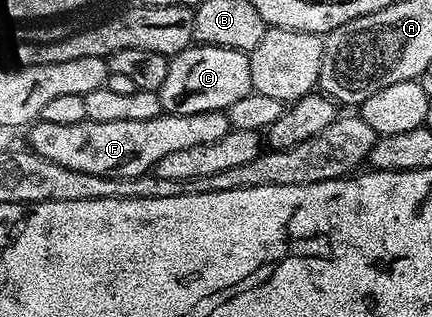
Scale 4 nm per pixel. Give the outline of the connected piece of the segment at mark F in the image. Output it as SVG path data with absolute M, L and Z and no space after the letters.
M210 111L209 113L189 113L188 115L168 115L166 113L151 117L149 121L97 121L82 119L75 125L53 125L42 121L30 128L30 150L37 152L49 161L57 161L57 165L65 165L65 169L77 169L77 173L93 173L96 177L137 177L146 175L161 161L161 157L169 157L169 153L177 153L181 149L193 149L193 145L209 145L213 141L221 141L232 130L226 111Z

